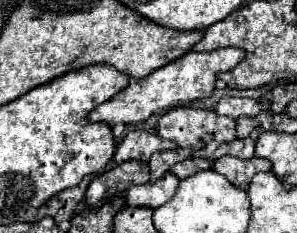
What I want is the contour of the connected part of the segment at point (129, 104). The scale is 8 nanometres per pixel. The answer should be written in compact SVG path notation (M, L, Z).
M218 48L212 52L188 52L182 58L154 70L150 76L142 80L132 80L124 90L120 90L114 98L96 106L88 114L88 122L104 122L108 126L114 124L140 124L146 122L158 110L176 108L180 104L188 104L198 98L206 98L212 94L216 84L216 74L234 68L244 58L244 50L240 48Z

